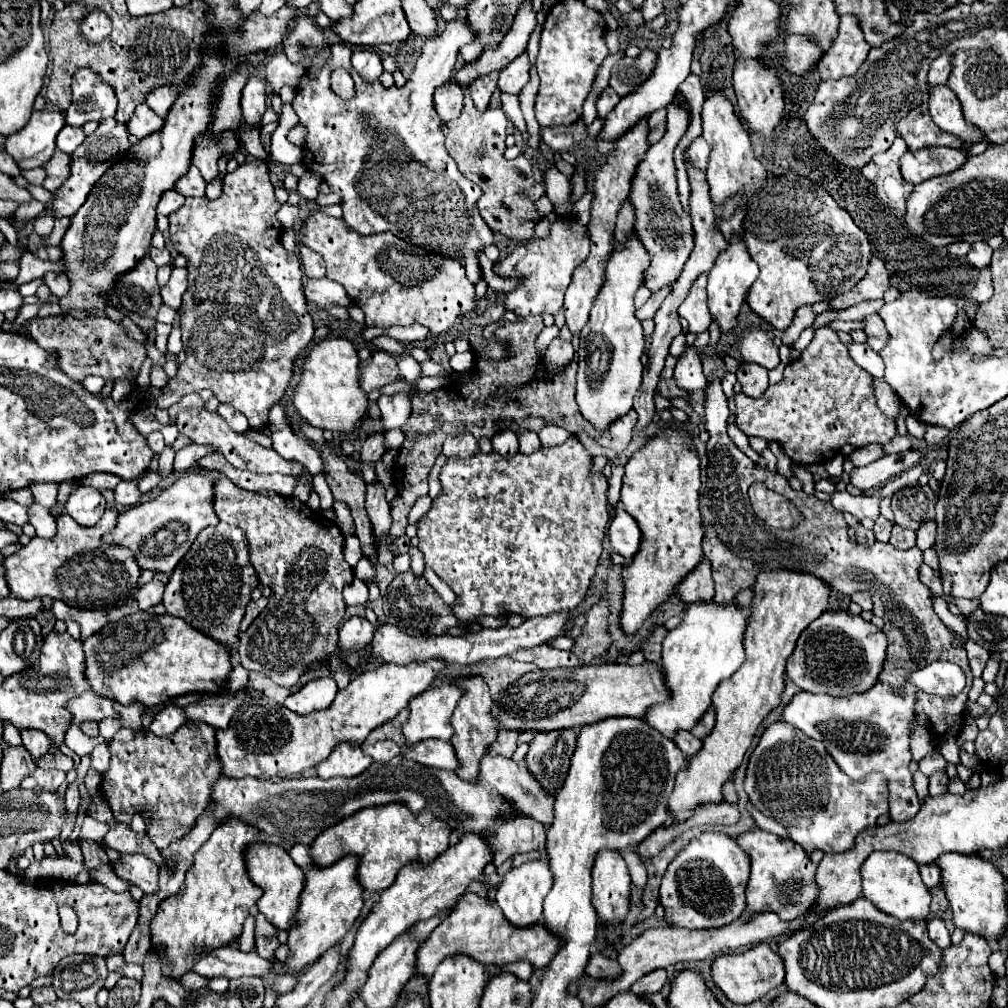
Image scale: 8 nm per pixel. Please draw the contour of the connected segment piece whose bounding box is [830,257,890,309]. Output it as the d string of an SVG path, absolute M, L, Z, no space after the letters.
M872 257L866 275L850 291L844 291L842 295L832 297L830 305L834 309L844 309L844 307L856 305L864 299L882 299L882 295L888 287L890 287L888 269L884 267L884 263L878 257Z

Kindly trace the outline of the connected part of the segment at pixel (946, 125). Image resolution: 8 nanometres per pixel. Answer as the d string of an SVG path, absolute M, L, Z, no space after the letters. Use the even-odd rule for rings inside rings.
M946 85L934 87L930 91L930 115L932 121L946 133L952 133L960 137L964 143L982 143L986 137L978 127L974 127L966 117L962 115L962 105L954 91L950 91Z

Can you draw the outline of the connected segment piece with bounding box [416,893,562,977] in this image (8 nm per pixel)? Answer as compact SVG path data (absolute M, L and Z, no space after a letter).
M466 893L456 901L452 913L432 931L432 935L426 939L426 943L420 945L420 949L416 953L416 957L418 957L416 971L424 973L426 977L432 977L436 965L444 957L460 955L460 953L470 955L472 959L476 959L480 963L504 965L504 963L512 963L512 961L530 961L534 967L542 969L560 951L560 947L562 947L562 939L558 935L550 933L550 929L542 921L538 921L530 927L514 927L510 921L506 921L498 903L494 903L486 897L478 897L474 893Z

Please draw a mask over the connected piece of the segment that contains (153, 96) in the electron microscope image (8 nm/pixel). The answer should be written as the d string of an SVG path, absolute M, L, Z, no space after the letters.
M166 85L166 87L158 87L152 93L148 93L146 103L150 105L150 109L160 115L166 117L166 111L170 111L170 107L174 105L174 101L178 99L178 87L176 85Z

